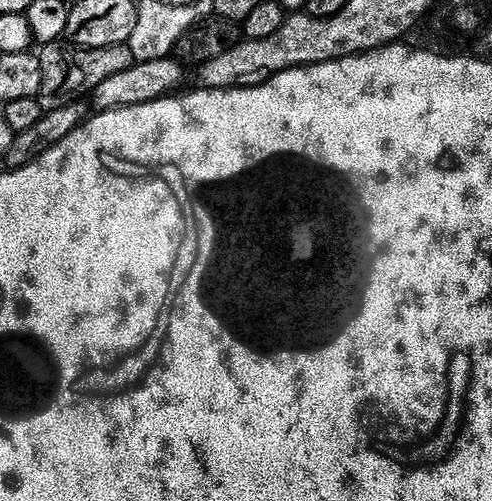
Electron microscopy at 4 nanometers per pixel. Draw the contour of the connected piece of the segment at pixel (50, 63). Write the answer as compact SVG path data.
M65 40L41 46L38 58L42 68L42 78L37 99L43 111L64 107L72 99L93 94L94 89L100 87L100 83L104 83L104 79L117 75L119 71L128 71L128 67L132 67L135 63L127 44L79 49L77 45L69 44Z

